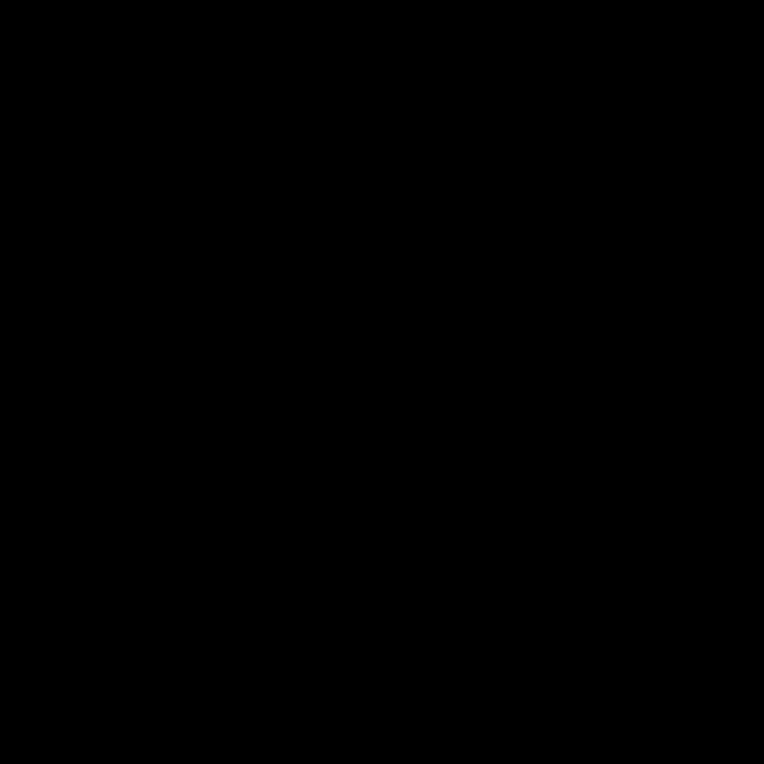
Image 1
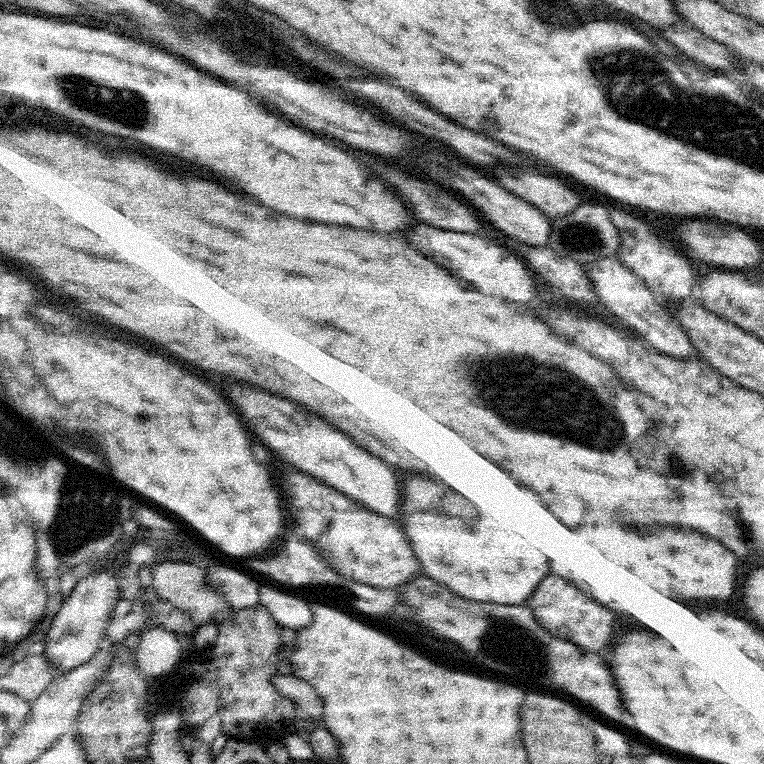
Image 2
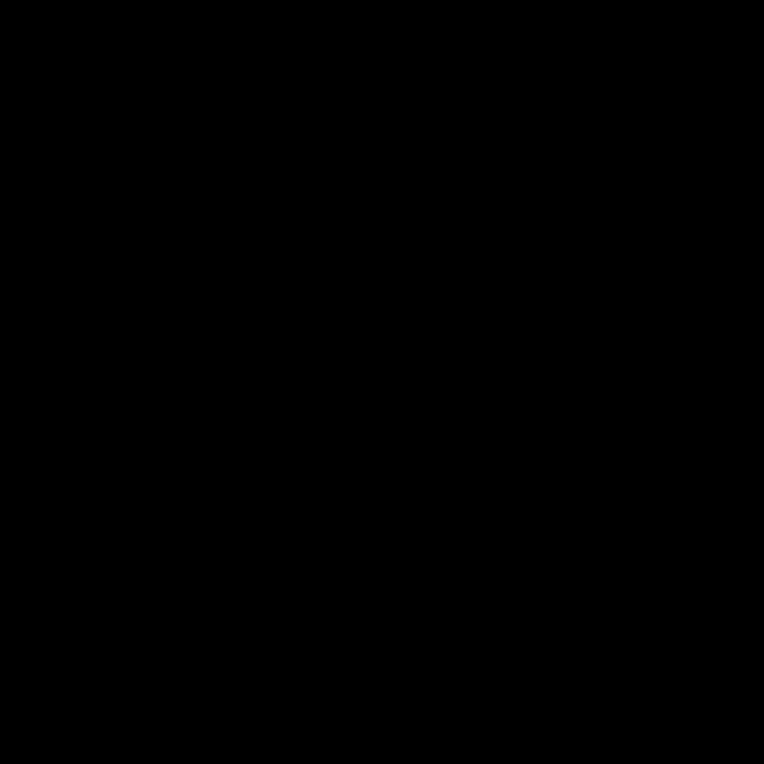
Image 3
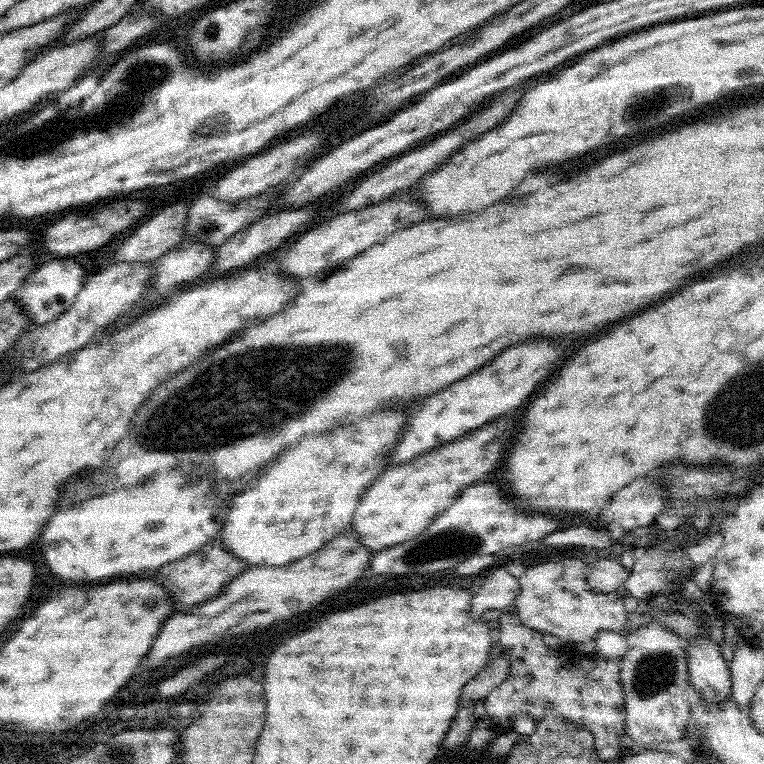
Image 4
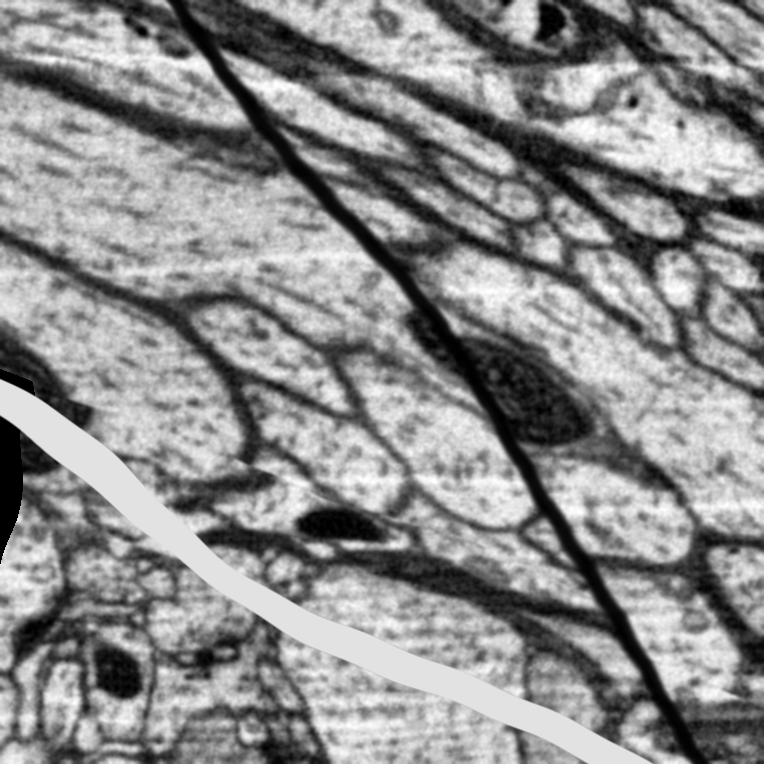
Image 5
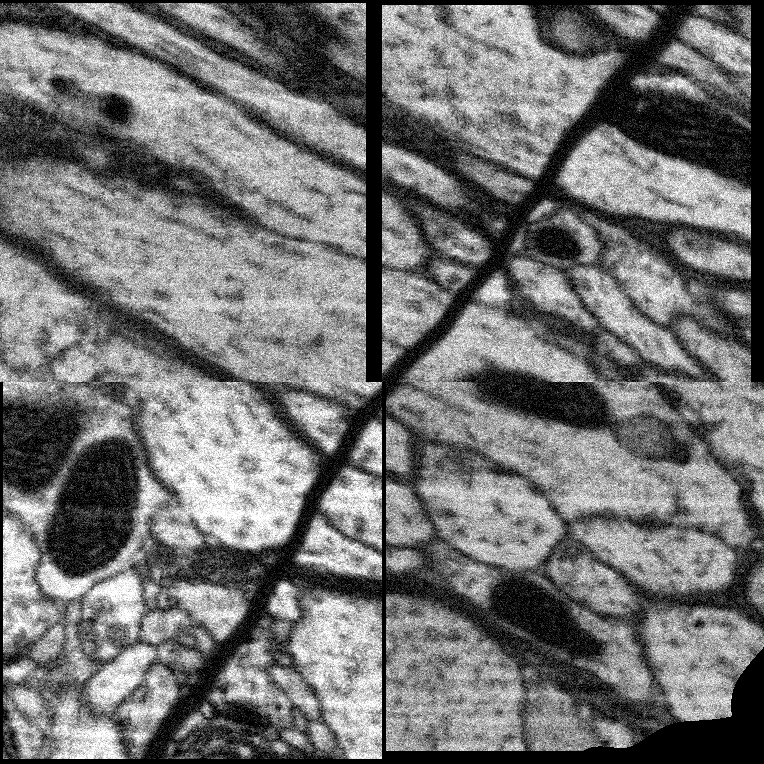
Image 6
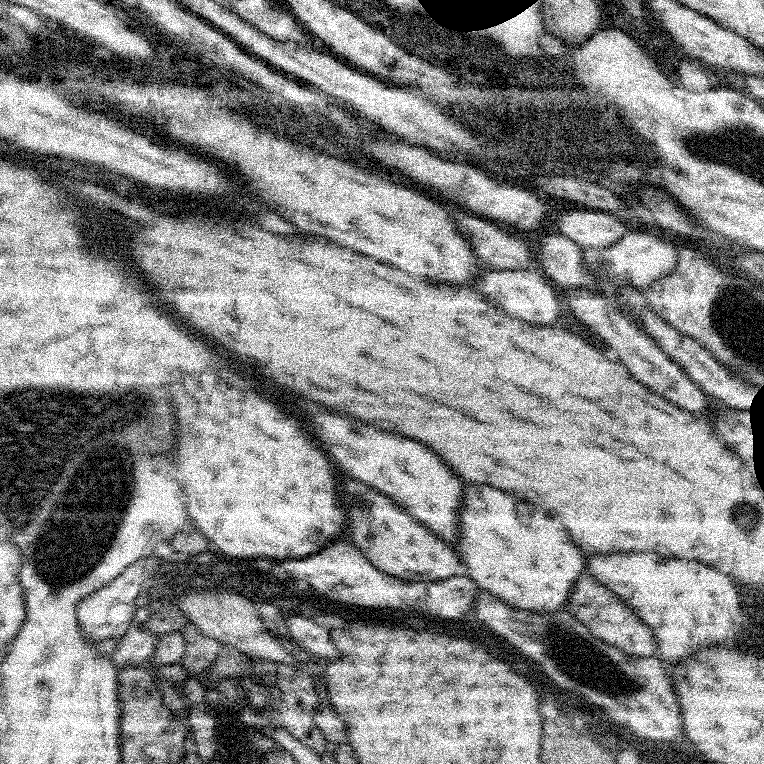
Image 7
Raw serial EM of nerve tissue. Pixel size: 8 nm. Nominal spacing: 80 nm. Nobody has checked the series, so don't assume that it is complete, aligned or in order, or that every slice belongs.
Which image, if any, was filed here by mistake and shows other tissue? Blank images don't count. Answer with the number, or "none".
none

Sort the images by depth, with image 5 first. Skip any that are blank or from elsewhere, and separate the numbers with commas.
5, 4, 2, 6, 7

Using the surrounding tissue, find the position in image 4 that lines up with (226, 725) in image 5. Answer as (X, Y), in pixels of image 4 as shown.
(547, 713)

